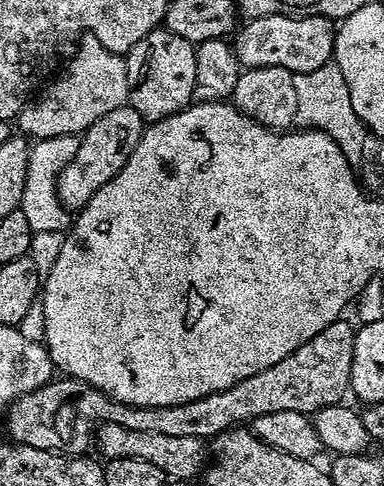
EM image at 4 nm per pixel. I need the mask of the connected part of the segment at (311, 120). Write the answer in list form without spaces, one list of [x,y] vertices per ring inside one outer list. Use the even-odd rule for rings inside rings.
[[[330,61],[310,73],[294,75],[294,89],[297,90],[298,104],[295,124],[302,129],[326,133],[342,149],[352,166],[359,166],[368,130],[354,111],[345,77],[336,63]]]

